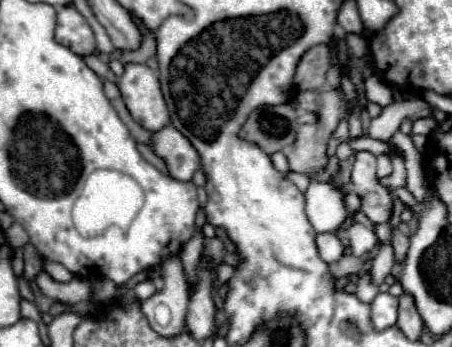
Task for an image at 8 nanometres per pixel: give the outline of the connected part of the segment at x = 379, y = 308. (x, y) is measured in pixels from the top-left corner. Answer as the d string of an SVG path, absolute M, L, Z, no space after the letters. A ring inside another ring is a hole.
M378 293L370 303L370 319L376 331L394 327L398 319L398 299L390 293Z

